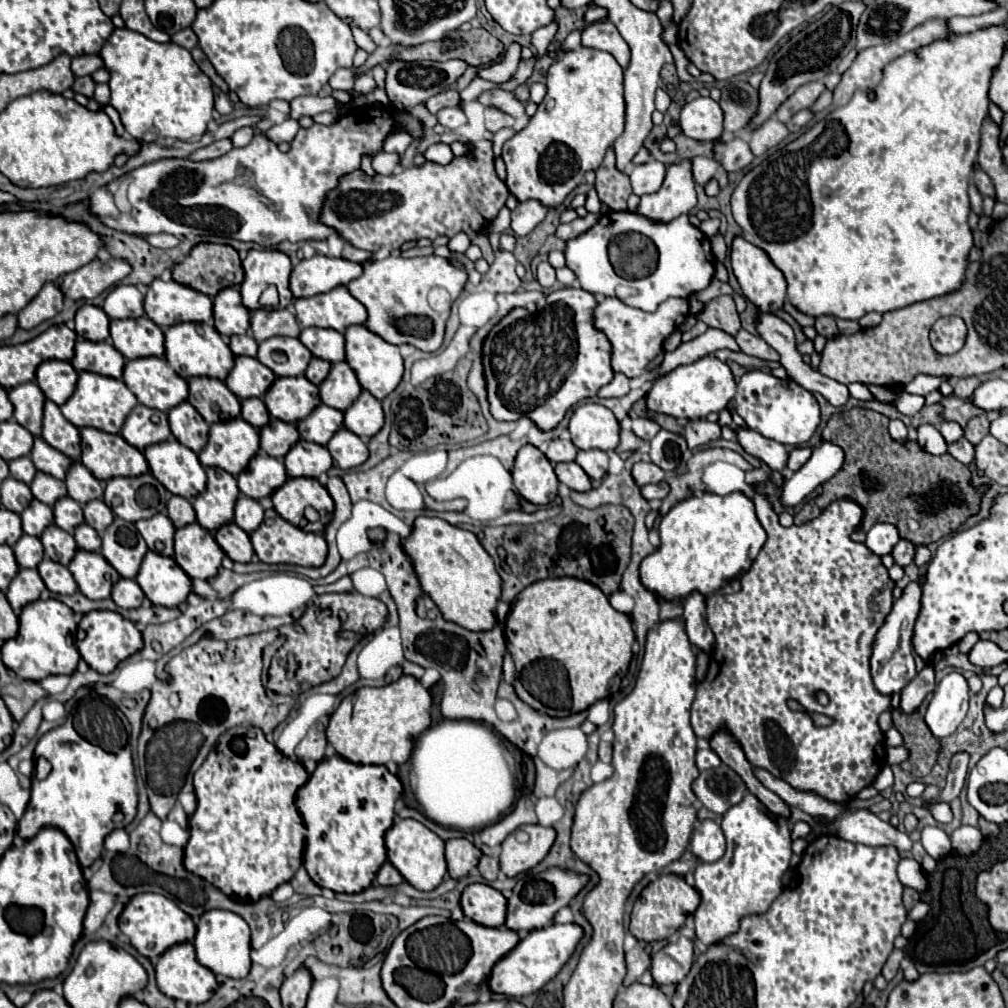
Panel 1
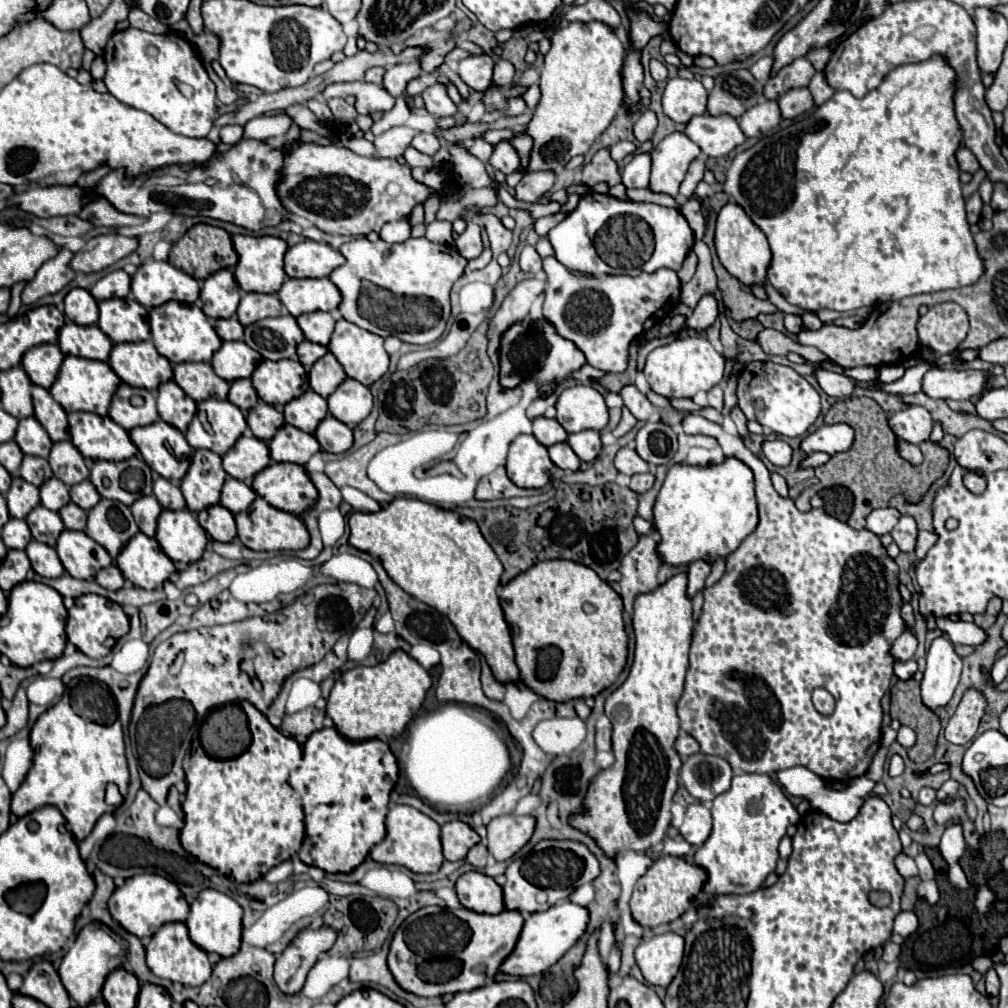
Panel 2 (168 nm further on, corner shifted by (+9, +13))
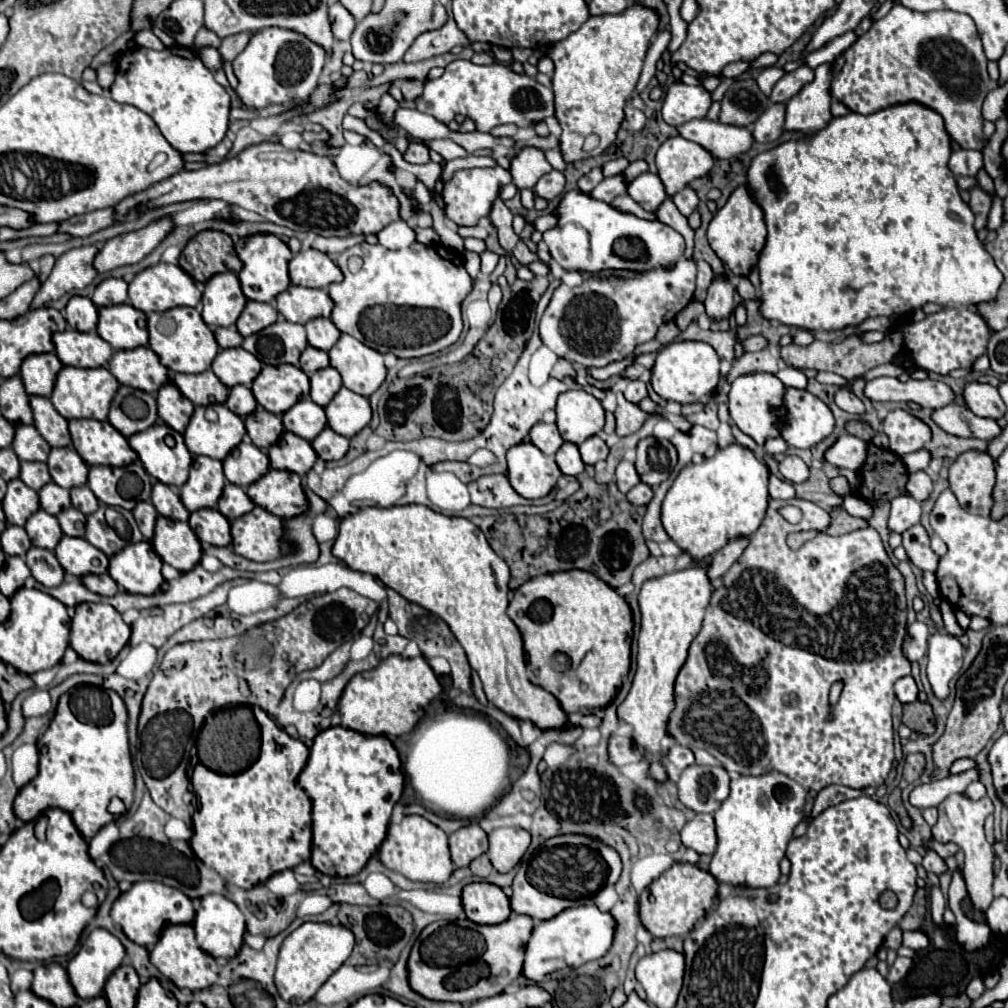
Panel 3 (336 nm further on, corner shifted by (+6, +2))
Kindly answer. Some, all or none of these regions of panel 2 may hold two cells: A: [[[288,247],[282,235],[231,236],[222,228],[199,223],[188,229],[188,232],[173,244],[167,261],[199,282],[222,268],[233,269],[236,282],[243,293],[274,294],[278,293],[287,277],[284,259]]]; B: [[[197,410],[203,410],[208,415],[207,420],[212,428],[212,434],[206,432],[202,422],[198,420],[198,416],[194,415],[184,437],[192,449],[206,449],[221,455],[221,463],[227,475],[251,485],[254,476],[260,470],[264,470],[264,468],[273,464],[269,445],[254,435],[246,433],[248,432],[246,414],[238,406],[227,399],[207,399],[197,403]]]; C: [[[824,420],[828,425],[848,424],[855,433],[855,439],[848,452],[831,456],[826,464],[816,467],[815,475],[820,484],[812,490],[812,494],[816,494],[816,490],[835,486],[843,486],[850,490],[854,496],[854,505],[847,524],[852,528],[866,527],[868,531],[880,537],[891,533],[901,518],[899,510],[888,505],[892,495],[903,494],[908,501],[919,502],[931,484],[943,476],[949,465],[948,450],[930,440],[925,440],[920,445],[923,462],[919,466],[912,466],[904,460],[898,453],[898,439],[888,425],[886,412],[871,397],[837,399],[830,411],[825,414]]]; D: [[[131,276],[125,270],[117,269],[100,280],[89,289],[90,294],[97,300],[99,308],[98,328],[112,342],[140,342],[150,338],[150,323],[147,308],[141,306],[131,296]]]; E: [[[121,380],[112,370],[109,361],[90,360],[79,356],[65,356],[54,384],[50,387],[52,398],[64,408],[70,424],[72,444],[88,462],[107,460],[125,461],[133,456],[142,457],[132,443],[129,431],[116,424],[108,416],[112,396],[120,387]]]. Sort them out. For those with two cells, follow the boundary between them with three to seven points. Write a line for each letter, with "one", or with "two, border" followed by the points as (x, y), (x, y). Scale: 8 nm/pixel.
A: two, border (231, 236), (232, 247), (237, 256), (234, 269)
B: two, border (246, 433), (233, 444), (221, 455)
C: two, border (888, 506), (876, 507), (865, 518), (866, 526)
D: two, border (130, 296), (113, 298), (97, 301)
E: two, border (70, 412), (82, 410), (91, 411), (98, 415), (107, 415)

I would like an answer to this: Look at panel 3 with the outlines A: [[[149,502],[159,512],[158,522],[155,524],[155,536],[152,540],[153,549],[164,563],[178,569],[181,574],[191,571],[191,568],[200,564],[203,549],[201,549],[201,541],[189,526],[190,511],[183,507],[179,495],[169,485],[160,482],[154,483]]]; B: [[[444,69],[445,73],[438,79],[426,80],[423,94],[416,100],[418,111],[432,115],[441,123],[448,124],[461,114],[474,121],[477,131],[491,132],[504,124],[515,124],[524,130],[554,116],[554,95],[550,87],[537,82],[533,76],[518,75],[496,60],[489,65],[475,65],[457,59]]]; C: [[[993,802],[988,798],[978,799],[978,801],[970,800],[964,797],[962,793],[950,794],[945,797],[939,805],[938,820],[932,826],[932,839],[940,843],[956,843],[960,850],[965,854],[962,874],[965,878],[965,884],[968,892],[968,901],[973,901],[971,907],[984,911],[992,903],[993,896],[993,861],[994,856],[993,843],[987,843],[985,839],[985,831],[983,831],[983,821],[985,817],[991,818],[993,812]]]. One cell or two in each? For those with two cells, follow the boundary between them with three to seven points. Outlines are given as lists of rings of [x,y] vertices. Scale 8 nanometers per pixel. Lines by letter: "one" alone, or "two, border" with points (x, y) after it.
A: two, border (159, 516), (167, 516), (181, 521), (188, 519)
B: one
C: one

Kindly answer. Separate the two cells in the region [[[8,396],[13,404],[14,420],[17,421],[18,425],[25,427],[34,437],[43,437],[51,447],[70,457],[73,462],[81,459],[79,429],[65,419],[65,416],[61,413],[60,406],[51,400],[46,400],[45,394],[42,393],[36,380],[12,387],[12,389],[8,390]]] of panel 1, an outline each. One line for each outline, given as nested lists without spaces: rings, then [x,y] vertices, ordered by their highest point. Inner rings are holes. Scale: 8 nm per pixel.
[[[36,380],[12,387],[8,390],[8,396],[13,404],[17,424],[25,427],[34,437],[40,436],[46,398]]]
[[[46,400],[44,405],[40,437],[43,437],[51,447],[70,457],[73,462],[81,459],[79,429],[65,419],[60,406],[51,400]]]

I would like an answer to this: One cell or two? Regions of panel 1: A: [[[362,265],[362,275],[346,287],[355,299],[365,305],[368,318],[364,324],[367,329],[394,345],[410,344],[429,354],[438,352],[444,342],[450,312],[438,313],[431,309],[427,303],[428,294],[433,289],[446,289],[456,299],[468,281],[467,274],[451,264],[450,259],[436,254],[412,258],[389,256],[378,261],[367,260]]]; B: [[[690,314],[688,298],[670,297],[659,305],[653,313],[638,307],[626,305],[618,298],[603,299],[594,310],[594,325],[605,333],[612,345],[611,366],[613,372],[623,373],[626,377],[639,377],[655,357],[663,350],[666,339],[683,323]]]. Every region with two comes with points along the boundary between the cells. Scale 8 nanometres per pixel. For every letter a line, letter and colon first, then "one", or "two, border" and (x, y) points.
A: one
B: one

